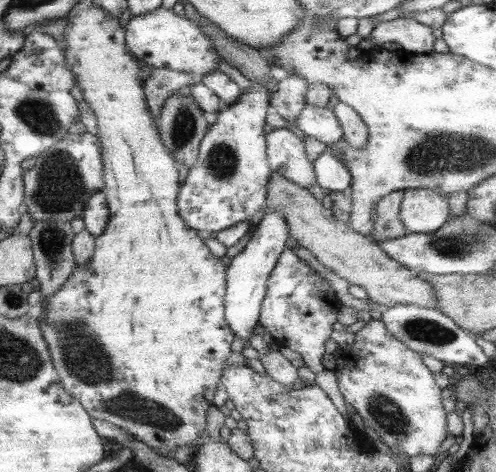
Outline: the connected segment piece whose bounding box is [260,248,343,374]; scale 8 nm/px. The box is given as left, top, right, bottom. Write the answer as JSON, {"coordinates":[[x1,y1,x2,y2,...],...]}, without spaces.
{"coordinates":[[288,248,283,251,278,266,268,280,268,289,262,304,260,324,279,346,299,353,314,374,323,372,325,364,321,360,327,354,325,344,332,338,333,324,337,322,339,310,343,306,335,288,325,276,321,276,293,249]]}

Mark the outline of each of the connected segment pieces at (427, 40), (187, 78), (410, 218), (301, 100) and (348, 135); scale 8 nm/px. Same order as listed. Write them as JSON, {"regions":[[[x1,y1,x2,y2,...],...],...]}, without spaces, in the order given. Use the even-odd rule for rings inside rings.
{"regions":[[[405,18,379,23,368,38,379,46,397,43,401,46,401,50,415,55,435,53,435,40,437,40,431,26]],[[153,68,153,73,146,82,146,101,150,105,152,115,159,120,159,125,161,111,168,97,184,87,197,84,197,81,198,77,193,73]],[[430,188,405,190,400,219,405,225,405,234,407,236,409,234,431,234,432,232,437,232,452,219,451,215,453,214,450,212,450,201,440,196,437,191]],[[297,74,289,75,279,82,277,93,272,95,271,106,275,107,276,111,292,125,295,124,307,105,305,94,309,90,309,84,311,83]],[[339,100,334,106,334,111,344,128,344,139,348,144,356,149,367,147,370,130,356,109]]]}

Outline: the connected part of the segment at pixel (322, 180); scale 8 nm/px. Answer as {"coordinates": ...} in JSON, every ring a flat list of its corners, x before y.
{"coordinates":[[326,151,321,154,317,160,314,161,314,169,318,178,317,189,318,191,324,189,330,189,331,191,349,191,352,184,352,174,345,166,345,163,341,161,333,152]]}

